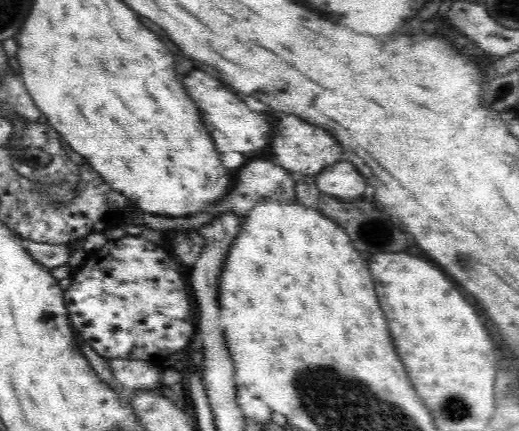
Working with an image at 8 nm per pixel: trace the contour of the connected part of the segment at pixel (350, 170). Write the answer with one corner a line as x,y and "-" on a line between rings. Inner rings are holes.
337,162
327,166
317,176
317,189
320,193
347,201
365,192
365,178
355,170
351,162

